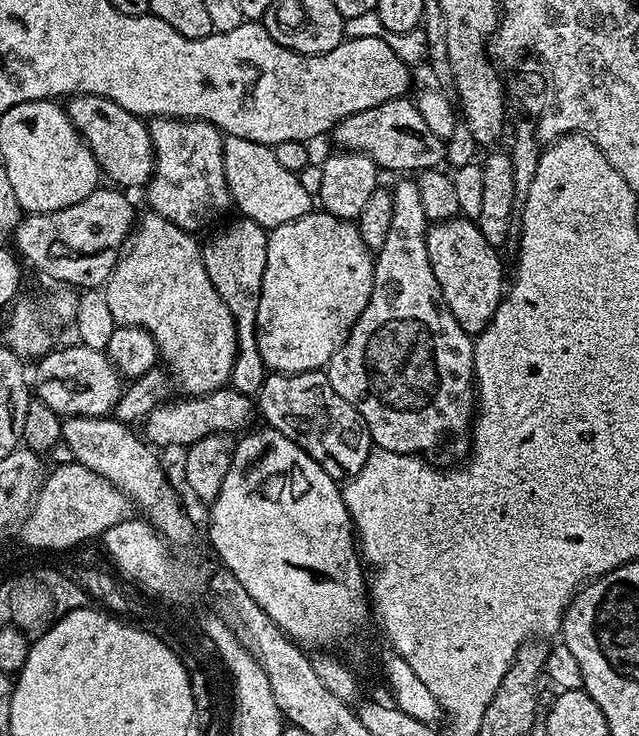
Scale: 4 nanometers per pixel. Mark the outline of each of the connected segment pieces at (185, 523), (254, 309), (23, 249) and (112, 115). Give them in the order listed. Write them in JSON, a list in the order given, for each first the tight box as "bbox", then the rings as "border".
[{"bbox":[62,416,196,545],"border":[[[69,416],[63,421],[62,442],[74,450],[77,464],[94,470],[124,493],[133,505],[141,508],[149,524],[164,537],[169,545],[188,544],[196,528],[180,505],[180,496],[164,477],[164,468],[157,453],[129,425],[108,416]]]},{"bbox":[202,217,268,397],"border":[[[241,217],[224,227],[202,248],[203,265],[206,266],[210,282],[214,283],[214,288],[222,302],[229,307],[235,322],[236,354],[229,385],[250,397],[259,395],[268,375],[257,344],[258,298],[261,297],[262,276],[266,268],[267,245],[267,229],[253,220]]]},{"bbox":[14,186,138,290],"border":[[[101,186],[86,198],[82,198],[82,202],[74,202],[74,206],[66,206],[66,210],[33,212],[25,215],[20,225],[14,229],[15,251],[25,261],[28,259],[42,275],[49,276],[52,280],[61,280],[64,283],[61,285],[71,286],[73,289],[80,288],[79,290],[99,289],[107,284],[110,274],[116,268],[117,260],[122,255],[122,249],[129,243],[138,223],[138,212],[132,209],[131,202],[123,195],[127,196],[115,187]]]},{"bbox":[66,94,154,190],"border":[[[94,94],[71,97],[67,101],[66,111],[70,122],[94,154],[101,173],[107,179],[109,176],[113,180],[109,180],[113,185],[124,190],[136,188],[139,184],[140,187],[147,185],[152,178],[154,157],[148,126],[141,117],[122,110],[122,106],[118,106],[118,102],[110,102],[110,98],[102,98]]]}]

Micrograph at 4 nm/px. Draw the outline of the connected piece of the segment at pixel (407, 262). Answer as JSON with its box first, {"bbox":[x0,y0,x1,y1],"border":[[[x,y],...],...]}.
{"bbox":[326,178,476,462],"border":[[[400,178],[397,180],[400,181],[391,185],[392,197],[394,198],[394,214],[390,217],[390,230],[386,234],[386,242],[382,242],[382,246],[374,256],[370,302],[366,302],[366,310],[362,310],[358,322],[354,322],[354,326],[349,330],[344,344],[334,353],[332,361],[326,365],[328,381],[330,386],[334,386],[334,390],[338,390],[338,394],[342,394],[342,398],[346,398],[346,402],[350,402],[350,406],[354,406],[354,410],[358,410],[358,414],[362,414],[376,448],[385,448],[391,452],[406,454],[407,456],[425,454],[424,452],[441,452],[442,455],[449,456],[452,462],[456,462],[459,461],[456,460],[459,456],[461,458],[467,457],[470,452],[470,429],[474,423],[474,413],[476,411],[476,389],[472,371],[474,366],[474,350],[472,349],[474,340],[469,333],[462,330],[462,326],[458,326],[454,314],[450,314],[450,310],[444,304],[442,290],[438,286],[438,278],[434,278],[434,270],[430,266],[430,254],[426,250],[430,221],[422,210],[422,198],[418,198],[418,186],[415,179]]]}

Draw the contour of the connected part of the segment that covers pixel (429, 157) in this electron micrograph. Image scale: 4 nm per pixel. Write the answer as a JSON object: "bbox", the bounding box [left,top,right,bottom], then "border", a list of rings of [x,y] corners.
{"bbox":[330,98,445,174],"border":[[[408,98],[382,102],[382,106],[342,118],[332,129],[330,139],[337,149],[366,154],[376,163],[377,169],[400,172],[396,174],[419,174],[445,163],[445,141],[426,126],[415,103]]]}

